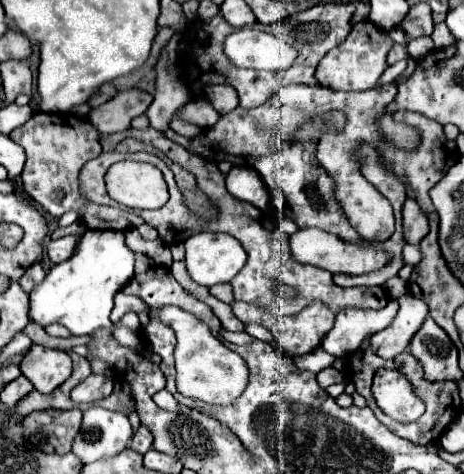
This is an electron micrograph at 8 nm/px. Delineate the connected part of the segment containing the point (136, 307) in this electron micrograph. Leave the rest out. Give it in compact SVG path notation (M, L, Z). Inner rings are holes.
M117 293L115 295L115 307L113 307L113 313L111 313L111 321L113 323L117 323L127 311L135 311L135 313L139 313L139 311L149 311L149 305L147 303L143 303L139 297L135 297L135 295L125 295L125 293Z

